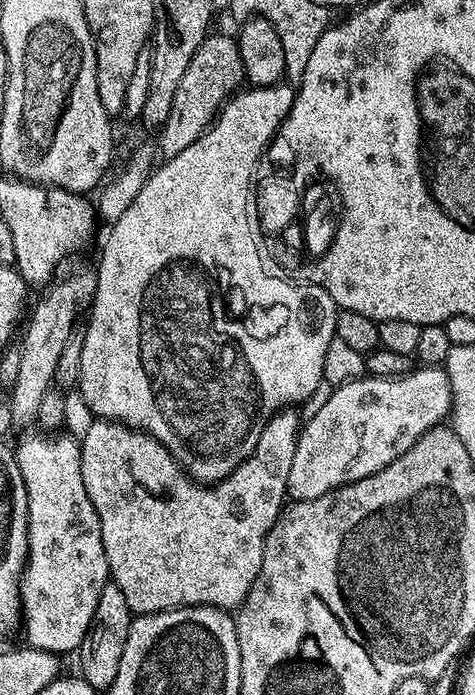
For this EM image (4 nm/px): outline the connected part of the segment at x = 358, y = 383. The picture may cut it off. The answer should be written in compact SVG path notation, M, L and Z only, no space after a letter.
M420 366L411 372L405 372L402 376L369 376L367 374L358 377L356 380L347 381L344 384L337 384L327 399L317 412L311 413L303 421L300 429L300 436L296 440L294 446L294 462L290 462L290 474L288 475L288 496L293 501L309 500L310 498L318 498L322 494L326 494L330 490L340 488L344 484L349 484L355 480L361 480L362 477L368 476L371 472L376 472L379 468L383 468L385 464L389 464L393 458L400 456L414 442L418 442L418 438L430 428L443 425L449 419L452 410L452 391L450 390L450 382L448 376L444 373L443 367L440 366Z

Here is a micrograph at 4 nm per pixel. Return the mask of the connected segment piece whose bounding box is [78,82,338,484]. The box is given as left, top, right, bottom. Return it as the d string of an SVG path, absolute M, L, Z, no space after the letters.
M281 82L271 84L270 86L262 86L261 88L245 87L243 90L237 91L229 96L223 107L218 113L218 119L203 134L194 142L190 142L190 146L186 146L186 150L182 150L178 154L174 154L174 158L164 160L160 165L149 175L148 180L142 186L142 190L138 190L138 198L134 198L134 202L130 202L130 206L126 206L126 211L122 214L122 218L111 221L108 232L108 241L104 244L104 253L100 256L100 265L94 269L96 278L96 290L92 293L90 307L88 312L88 324L83 325L84 341L82 342L82 360L80 362L80 379L78 381L78 391L82 394L82 398L86 400L87 406L92 411L93 417L102 420L116 420L119 424L124 424L127 428L138 428L148 432L158 442L162 442L162 446L166 446L168 453L180 463L181 468L192 477L193 480L201 484L216 484L219 480L225 480L236 467L242 463L247 456L254 450L254 446L258 444L258 438L262 434L266 421L275 416L277 412L283 412L291 409L293 406L300 406L314 394L318 384L324 380L323 362L326 355L326 350L332 339L336 338L335 318L338 311L334 298L330 298L330 294L326 294L326 290L315 282L307 282L308 284L295 284L292 280L283 280L280 276L271 276L264 269L264 264L260 261L260 248L252 241L252 220L248 217L248 187L252 184L252 171L256 168L256 163L261 163L262 157L265 155L266 149L272 142L272 137L280 128L280 124L286 118L286 114L290 114L290 106L294 106L294 98L296 90L292 84Z

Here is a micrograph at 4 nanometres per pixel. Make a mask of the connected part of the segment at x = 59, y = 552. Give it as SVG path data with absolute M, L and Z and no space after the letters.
M69 434L40 435L44 436L22 437L20 445L14 448L28 495L28 561L20 579L22 633L28 639L25 641L29 648L57 654L75 653L92 625L98 594L102 594L104 587L110 583L106 550L102 546L98 514L82 482L79 439Z

